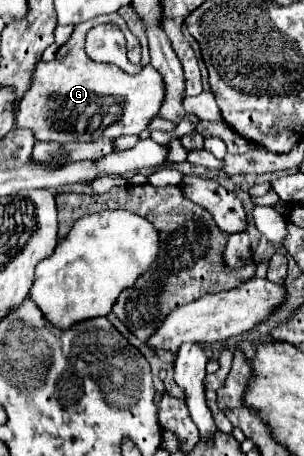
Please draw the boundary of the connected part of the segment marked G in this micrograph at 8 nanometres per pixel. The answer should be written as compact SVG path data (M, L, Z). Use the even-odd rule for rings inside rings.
M100 18L78 24L70 40L58 48L56 58L38 62L32 74L32 84L22 96L16 112L16 126L34 132L42 142L88 142L94 138L118 138L124 134L140 134L148 130L150 122L158 116L166 86L162 76L144 66L138 74L126 74L116 64L94 62L84 52L86 32L100 24ZM56 92L56 102L48 102L48 94ZM118 110L122 116L104 116L104 112Z

